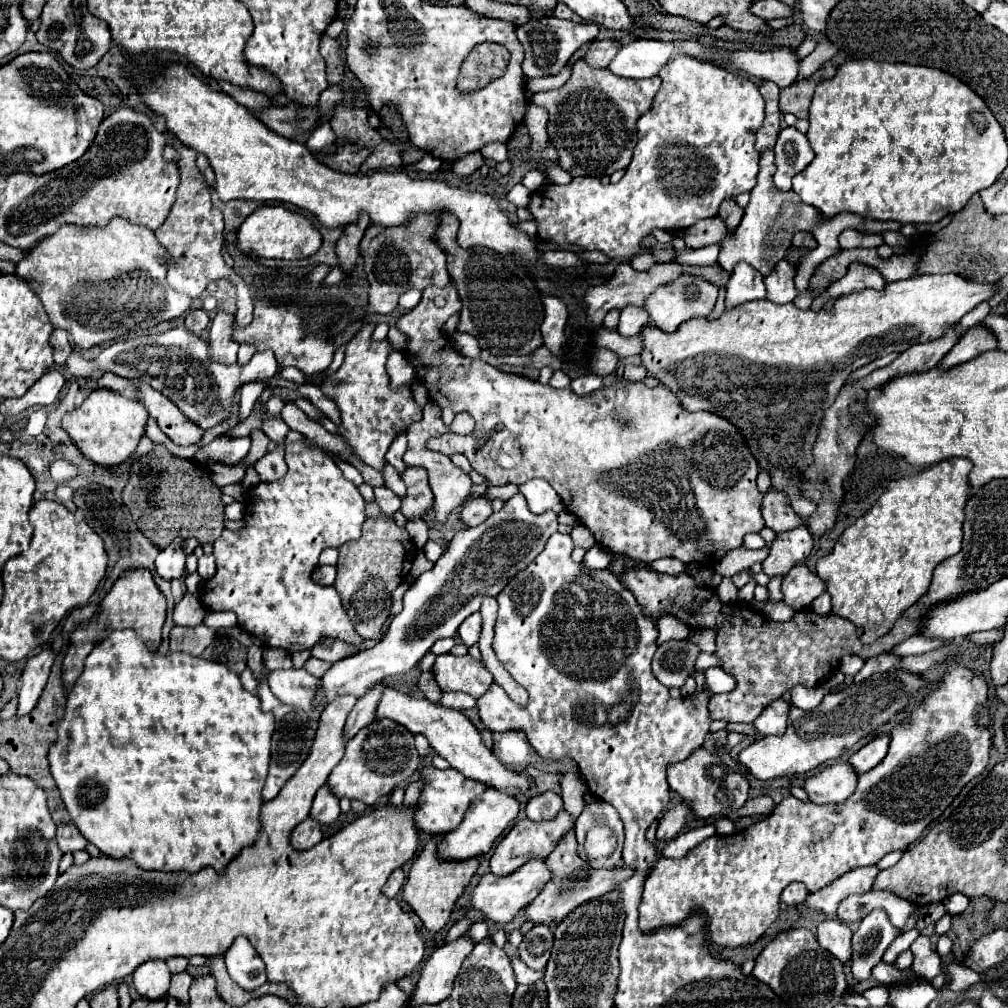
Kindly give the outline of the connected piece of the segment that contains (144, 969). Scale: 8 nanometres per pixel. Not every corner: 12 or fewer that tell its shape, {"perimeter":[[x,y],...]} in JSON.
{"perimeter":[[166,961],[134,969],[132,985],[142,997],[168,995]]}

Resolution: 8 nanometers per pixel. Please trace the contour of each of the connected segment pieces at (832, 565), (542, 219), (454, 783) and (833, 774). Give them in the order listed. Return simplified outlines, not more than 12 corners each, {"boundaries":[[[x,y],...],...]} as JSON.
{"boundaries":[[[972,463],[892,481],[816,573],[874,643],[960,551]],[[674,57],[618,183],[544,183],[538,239],[628,261],[754,189],[754,81]],[[420,769],[416,827],[454,831],[484,783],[456,769]],[[836,763],[804,779],[816,805],[846,801],[858,775]]]}

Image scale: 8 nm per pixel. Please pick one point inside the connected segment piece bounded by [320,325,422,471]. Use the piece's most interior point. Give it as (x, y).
(371, 414)

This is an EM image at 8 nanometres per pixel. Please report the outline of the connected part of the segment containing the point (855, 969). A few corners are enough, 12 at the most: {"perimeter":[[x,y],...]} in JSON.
{"perimeter":[[882,909],[860,921],[852,935],[850,971],[856,983],[898,935]]}

